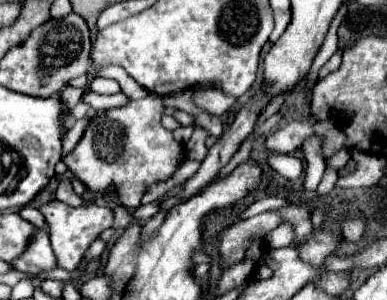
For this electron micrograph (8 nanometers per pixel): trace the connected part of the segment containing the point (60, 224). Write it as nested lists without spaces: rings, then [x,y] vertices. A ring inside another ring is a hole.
[[[51,201],[43,207],[39,207],[39,211],[45,215],[45,219],[49,223],[49,239],[53,237],[53,253],[57,255],[57,265],[67,271],[73,271],[81,265],[89,245],[105,229],[109,229],[115,219],[111,207],[103,207],[103,205],[95,205],[95,203],[85,203],[81,207],[69,207],[61,201]]]

